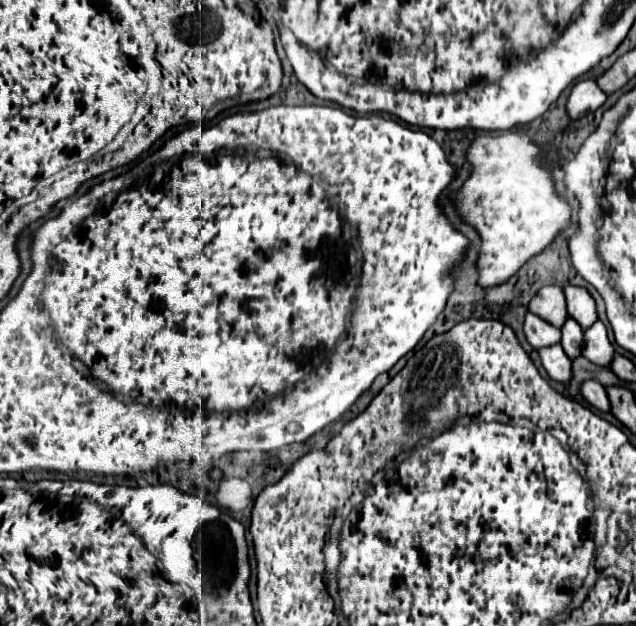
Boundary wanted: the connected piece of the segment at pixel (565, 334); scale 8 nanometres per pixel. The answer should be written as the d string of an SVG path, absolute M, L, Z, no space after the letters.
M572 318L566 320L566 324L562 326L562 342L560 344L570 360L580 356L582 344L584 344L584 330L578 326L576 320L572 320Z

